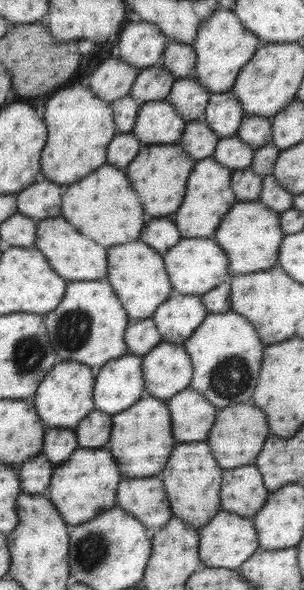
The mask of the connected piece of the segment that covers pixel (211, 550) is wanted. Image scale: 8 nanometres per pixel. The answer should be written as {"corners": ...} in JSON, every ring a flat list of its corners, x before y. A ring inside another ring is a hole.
{"corners":[[220,510,199,530,199,556,203,567,237,570,254,552,260,549,252,518]]}

